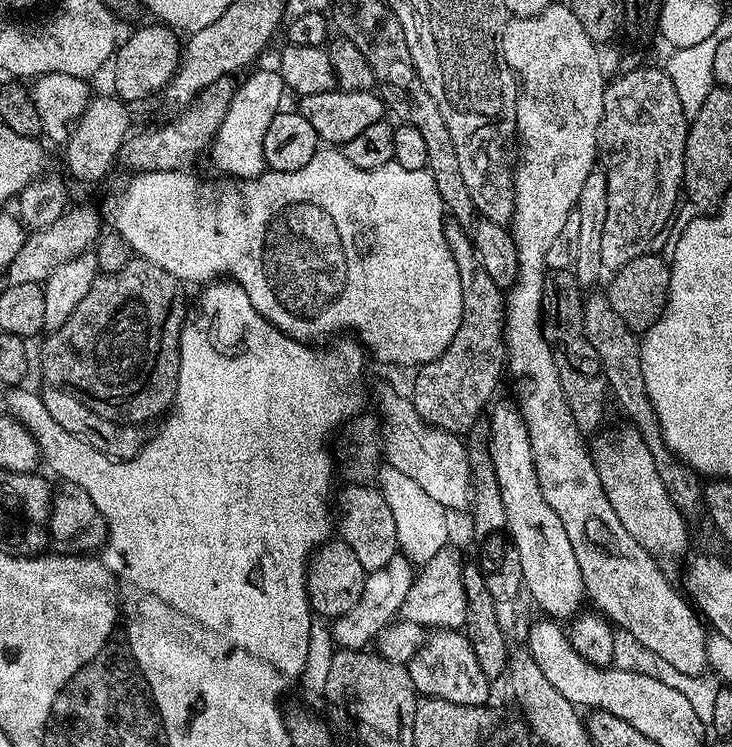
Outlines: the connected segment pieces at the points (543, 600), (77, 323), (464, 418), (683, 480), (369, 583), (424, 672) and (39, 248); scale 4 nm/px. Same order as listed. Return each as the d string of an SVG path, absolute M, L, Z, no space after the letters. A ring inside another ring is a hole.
M519 407L500 408L492 416L492 444L487 445L492 456L492 465L502 494L502 506L506 510L507 535L512 535L511 543L518 548L519 557L522 558L524 571L523 587L532 595L532 600L541 608L543 615L555 618L560 622L571 621L572 617L581 611L585 603L586 593L582 582L582 570L578 570L578 558L574 558L574 550L570 546L570 538L566 538L566 530L562 526L562 518L550 510L546 498L542 498L542 486L538 486L538 474L534 470L530 438L520 416Z
M131 258L117 273L97 275L90 294L78 302L78 310L66 318L61 328L43 337L44 349L40 352L43 383L71 395L86 394L86 390L90 390L90 394L98 398L98 404L104 404L98 410L102 410L106 418L112 414L112 420L140 426L145 423L143 420L154 419L172 404L168 398L168 388L176 388L172 368L180 368L180 337L176 335L176 328L172 328L172 320L168 320L168 309L180 300L179 287L175 276L162 270L153 260L143 258Z
M445 223L444 233L450 254L454 258L454 266L458 266L458 278L462 282L462 322L458 326L458 334L454 334L444 353L434 358L434 362L420 365L415 373L416 385L412 388L410 399L416 413L427 424L433 424L447 432L465 434L475 426L480 411L496 392L500 375L505 375L506 372L506 292L497 286L494 278L490 278L465 225Z
M589 295L584 302L584 325L586 326L586 338L590 338L590 346L594 346L594 350L598 354L598 358L602 362L602 370L604 377L608 380L608 387L611 395L616 396L616 400L620 403L620 408L629 416L631 427L638 430L638 434L646 442L646 446L650 450L650 458L654 458L654 466L658 470L658 474L662 478L662 482L670 486L673 493L679 494L691 480L694 480L693 473L686 465L680 463L680 460L670 450L670 446L666 446L666 442L662 438L662 430L658 422L658 414L654 414L654 406L650 402L650 398L646 394L646 382L642 378L642 362L640 361L640 340L637 333L630 330L630 326L626 326L626 322L622 322L622 318L618 318L614 306L610 306L607 295L600 296Z
M398 554L386 562L386 566L377 572L365 575L362 586L362 598L354 610L350 610L345 616L335 617L331 621L330 629L332 641L337 649L358 648L367 649L375 641L379 632L393 623L399 617L402 602L406 602L406 594L410 594L410 586L414 579L413 561L407 555Z
M436 630L425 639L407 665L410 678L421 697L442 698L446 702L484 706L488 701L490 681L478 666L474 646L470 646L467 635L460 630Z
M90 206L69 207L60 218L27 235L22 248L6 273L8 284L21 285L26 281L42 284L62 262L68 262L89 251L100 236L100 218Z

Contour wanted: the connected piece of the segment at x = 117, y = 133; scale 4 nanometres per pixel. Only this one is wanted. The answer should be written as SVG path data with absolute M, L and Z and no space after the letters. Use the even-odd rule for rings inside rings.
M112 94L99 96L89 103L88 109L67 137L68 168L72 171L73 178L84 184L98 183L111 170L112 163L118 160L125 141L130 136L128 127L132 124L132 116L128 113L129 105Z

